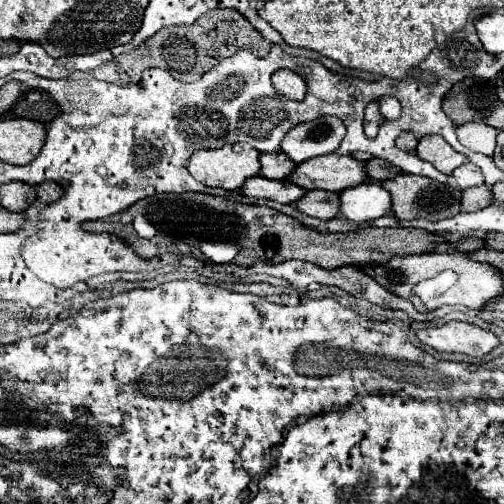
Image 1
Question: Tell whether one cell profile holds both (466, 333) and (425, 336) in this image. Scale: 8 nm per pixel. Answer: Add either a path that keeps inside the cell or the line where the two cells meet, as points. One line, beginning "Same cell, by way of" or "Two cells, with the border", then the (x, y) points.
Same cell, by way of (432, 341)

